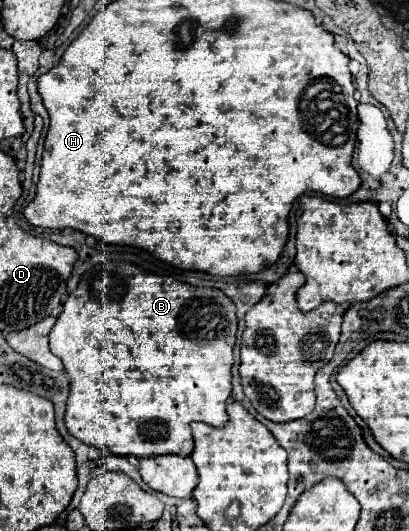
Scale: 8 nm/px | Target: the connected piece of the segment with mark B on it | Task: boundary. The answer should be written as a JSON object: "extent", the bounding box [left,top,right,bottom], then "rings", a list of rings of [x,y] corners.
{"extent":[50,263,236,457],"rings":[[[108,263],[108,265],[96,265],[84,275],[86,281],[86,291],[82,285],[82,279],[76,287],[76,291],[70,293],[70,297],[64,303],[64,311],[58,317],[52,333],[50,333],[50,351],[58,355],[64,363],[66,373],[70,375],[70,395],[68,395],[68,407],[66,407],[66,427],[68,431],[88,443],[96,445],[102,449],[108,449],[112,455],[120,457],[158,457],[158,455],[182,455],[188,457],[192,455],[194,441],[192,441],[192,431],[190,423],[192,421],[202,421],[212,427],[224,427],[228,421],[226,415],[226,401],[232,393],[232,365],[234,365],[234,345],[236,345],[236,307],[220,289],[206,289],[206,287],[195,287],[180,283],[170,276],[160,276],[153,273],[146,273],[144,269],[132,265],[132,263]]]}

